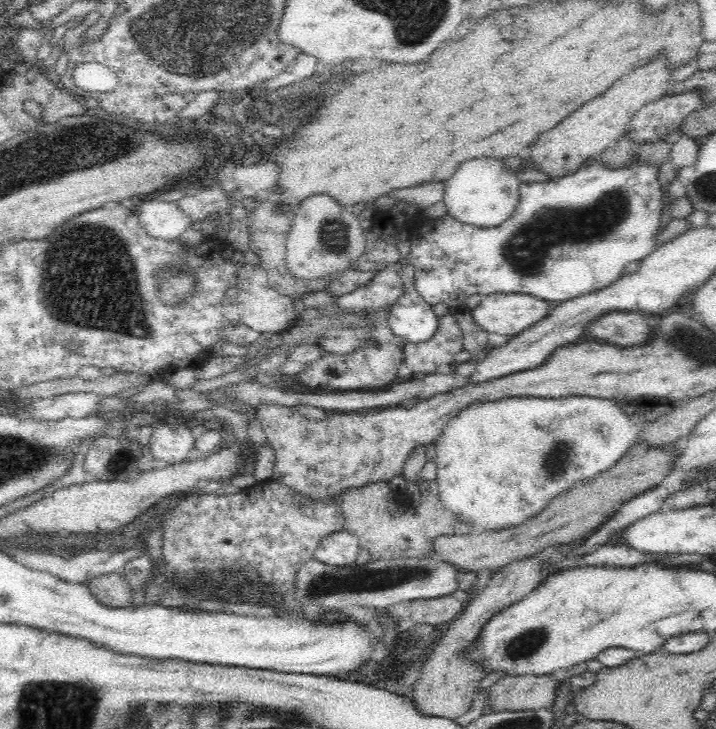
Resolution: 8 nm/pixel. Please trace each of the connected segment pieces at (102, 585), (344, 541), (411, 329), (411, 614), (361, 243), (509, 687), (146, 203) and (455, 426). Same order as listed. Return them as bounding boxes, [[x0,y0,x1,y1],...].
[[85,572,132,608],[314,528,360,566],[387,262,439,342],[386,594,466,625],[285,194,366,278],[486,674,561,712],[135,198,194,240],[434,396,647,531]]

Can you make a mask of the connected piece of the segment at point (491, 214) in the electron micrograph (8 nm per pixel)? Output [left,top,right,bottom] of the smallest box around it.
[443,158,520,228]

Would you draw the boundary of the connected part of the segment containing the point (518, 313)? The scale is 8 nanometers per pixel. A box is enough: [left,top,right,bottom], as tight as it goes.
[471,293,556,338]

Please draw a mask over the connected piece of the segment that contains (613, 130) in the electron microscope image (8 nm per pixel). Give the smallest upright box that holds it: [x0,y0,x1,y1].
[526,53,673,178]

